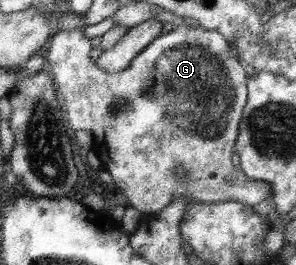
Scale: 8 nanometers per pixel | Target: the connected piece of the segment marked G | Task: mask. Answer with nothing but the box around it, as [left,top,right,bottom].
[45,23,270,215]

